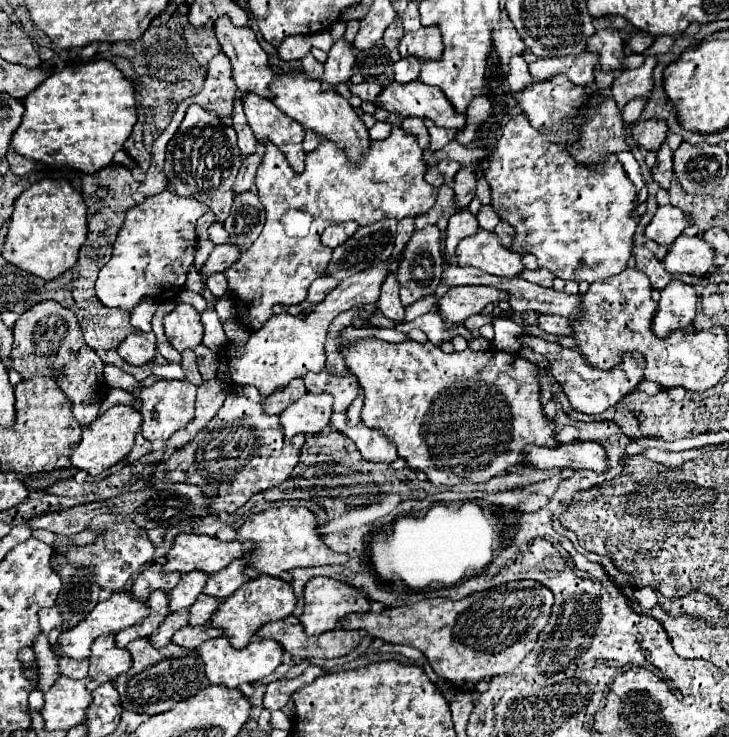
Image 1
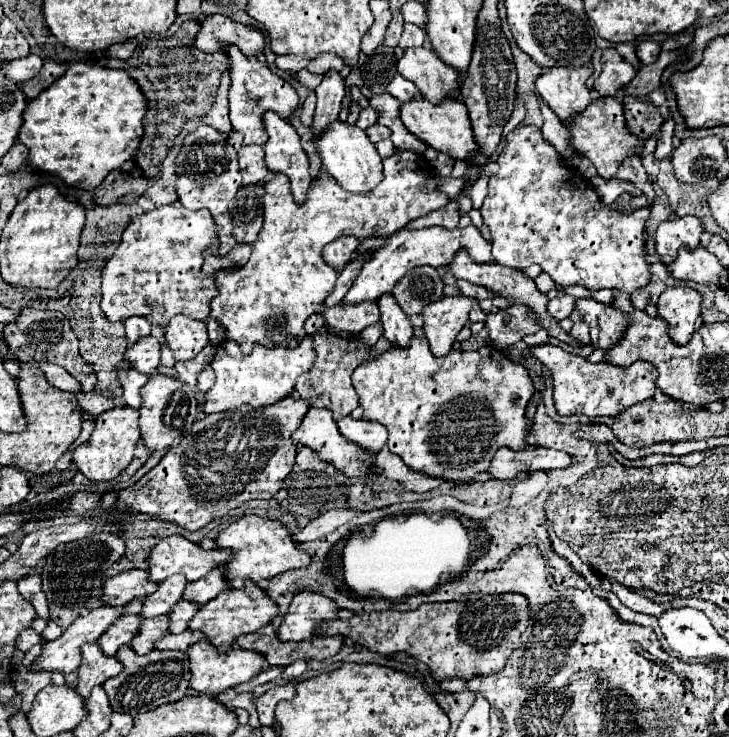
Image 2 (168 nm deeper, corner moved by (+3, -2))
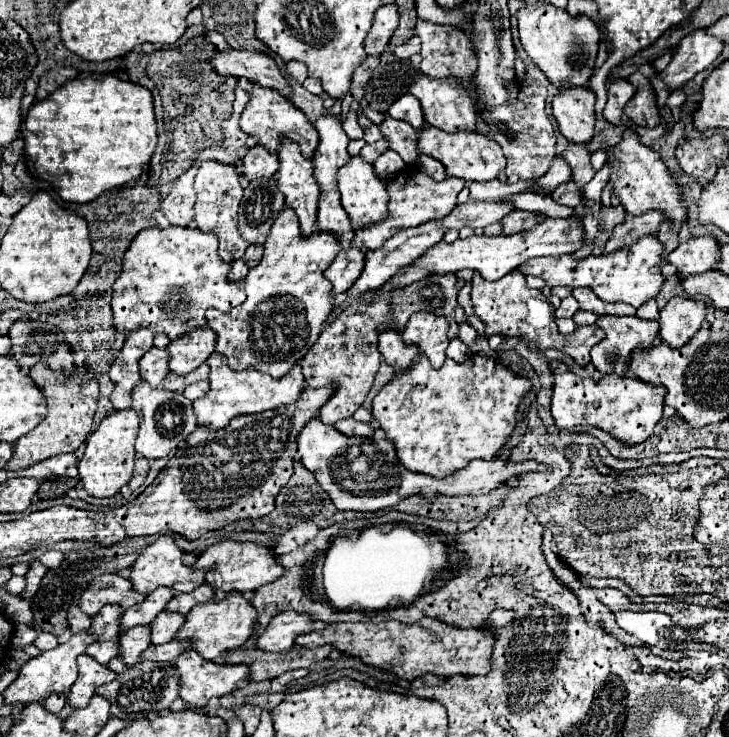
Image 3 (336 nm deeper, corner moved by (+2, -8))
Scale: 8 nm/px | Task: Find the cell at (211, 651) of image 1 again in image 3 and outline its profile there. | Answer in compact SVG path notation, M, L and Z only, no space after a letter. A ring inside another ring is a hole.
M197 650L183 652L177 658L175 668L181 676L179 696L195 708L205 706L215 696L229 694L237 688L239 680L249 678L247 664L215 664L203 660Z

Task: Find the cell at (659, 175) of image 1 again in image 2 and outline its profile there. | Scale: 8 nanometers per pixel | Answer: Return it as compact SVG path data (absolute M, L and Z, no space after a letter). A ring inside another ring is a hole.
M666 118L658 132L658 146L654 152L656 158L666 158L672 154L672 136L674 136L674 120Z

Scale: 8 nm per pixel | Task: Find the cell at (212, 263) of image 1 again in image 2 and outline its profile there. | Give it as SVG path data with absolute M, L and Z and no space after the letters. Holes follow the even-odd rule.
M238 244L236 248L232 248L230 250L230 254L228 254L228 258L232 258L234 262L236 262L236 266L240 268L240 266L244 266L248 260L250 260L250 250L252 246L250 244Z

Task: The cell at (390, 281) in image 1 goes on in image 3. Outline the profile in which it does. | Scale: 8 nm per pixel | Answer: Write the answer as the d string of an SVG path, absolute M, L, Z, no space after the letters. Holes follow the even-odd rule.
M385 330L379 334L379 352L387 364L403 370L419 358L419 346L407 344L399 330Z

